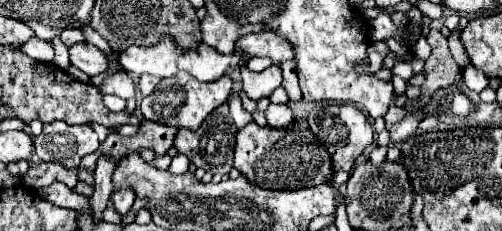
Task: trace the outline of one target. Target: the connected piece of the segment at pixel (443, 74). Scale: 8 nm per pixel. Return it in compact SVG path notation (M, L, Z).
M431 28L429 34L427 34L427 42L433 48L433 52L431 52L429 60L425 62L427 78L425 78L425 84L421 86L423 90L421 90L417 108L421 108L435 90L447 88L453 82L461 82L463 80L461 78L461 68L453 62L451 54L449 54L447 38L437 28Z

